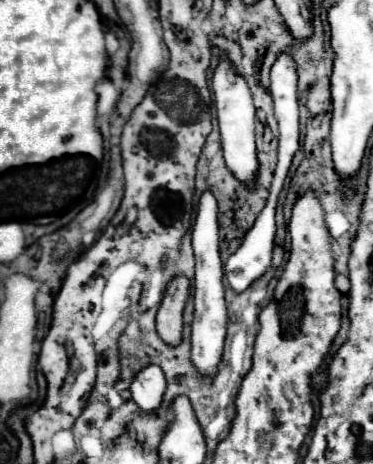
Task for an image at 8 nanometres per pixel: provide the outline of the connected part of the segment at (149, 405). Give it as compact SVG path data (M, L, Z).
M149 364L139 370L131 380L131 396L135 404L145 410L153 412L159 408L163 392L165 392L165 376L157 364Z

